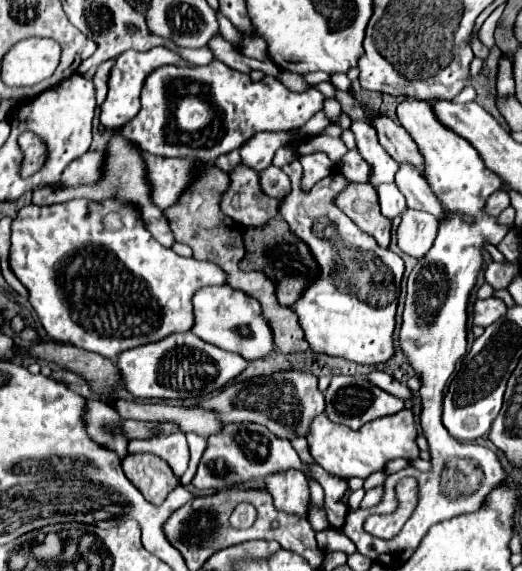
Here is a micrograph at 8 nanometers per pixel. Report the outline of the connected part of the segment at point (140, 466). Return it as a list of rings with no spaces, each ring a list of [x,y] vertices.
[[[128,454],[122,468],[126,478],[154,506],[160,506],[168,492],[178,484],[178,478],[172,474],[170,466],[152,454]]]

